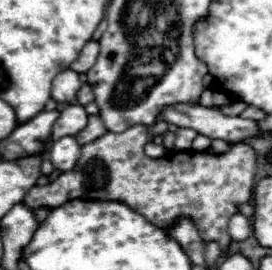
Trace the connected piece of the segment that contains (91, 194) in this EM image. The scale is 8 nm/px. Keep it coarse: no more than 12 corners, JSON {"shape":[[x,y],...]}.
{"shape":[[146,126],[82,146],[26,208],[120,200],[228,252],[256,152],[148,158]]}

